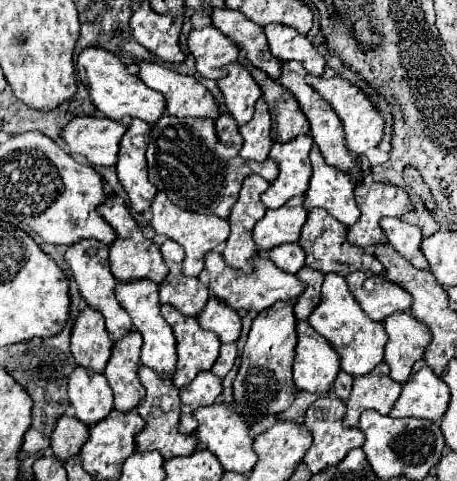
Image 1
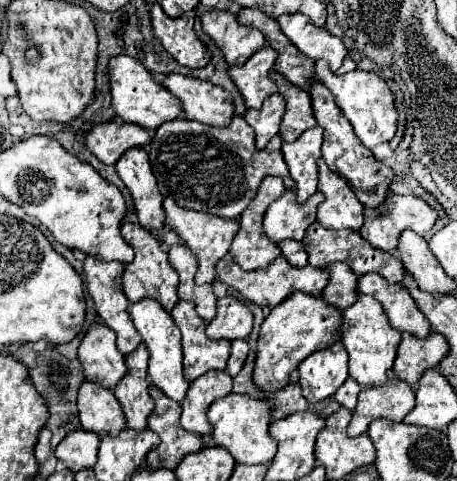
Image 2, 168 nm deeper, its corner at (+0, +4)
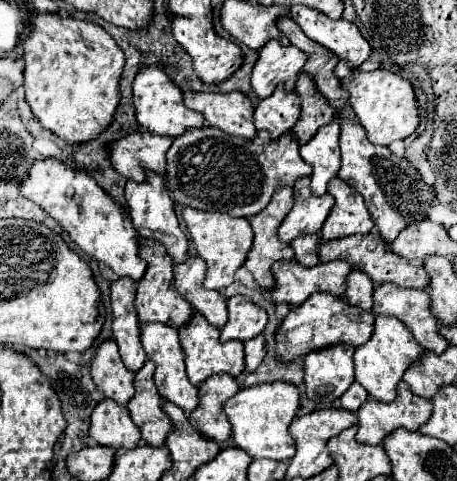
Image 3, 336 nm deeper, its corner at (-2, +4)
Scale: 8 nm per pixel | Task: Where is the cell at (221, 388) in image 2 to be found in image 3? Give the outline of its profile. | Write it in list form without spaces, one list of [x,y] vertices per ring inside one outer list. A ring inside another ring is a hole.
[[[214,375],[200,385],[200,405],[194,413],[190,413],[190,423],[200,435],[224,443],[230,439],[230,423],[222,411],[222,405],[240,391],[238,383],[230,375]]]

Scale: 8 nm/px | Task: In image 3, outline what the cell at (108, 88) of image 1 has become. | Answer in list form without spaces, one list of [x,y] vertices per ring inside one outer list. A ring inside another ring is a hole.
[[[144,67],[134,79],[134,107],[136,107],[136,119],[138,123],[156,135],[172,135],[178,137],[186,133],[186,129],[200,129],[204,127],[202,115],[196,111],[186,109],[184,97],[180,87],[158,67]]]

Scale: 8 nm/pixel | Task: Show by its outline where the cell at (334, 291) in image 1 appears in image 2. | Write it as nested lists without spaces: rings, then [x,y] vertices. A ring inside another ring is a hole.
[[[358,293],[358,299],[354,305],[342,311],[342,325],[338,333],[340,343],[350,355],[350,377],[356,379],[362,387],[372,387],[372,385],[382,385],[386,383],[386,371],[392,369],[396,349],[400,343],[400,331],[392,329],[388,325],[388,319],[382,311],[382,305],[376,303],[376,299]]]

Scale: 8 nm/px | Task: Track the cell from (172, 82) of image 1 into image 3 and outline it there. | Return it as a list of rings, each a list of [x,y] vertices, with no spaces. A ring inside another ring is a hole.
[[[240,91],[232,93],[192,93],[184,99],[188,109],[194,109],[206,117],[210,127],[222,129],[230,135],[254,139],[254,105],[248,95]]]

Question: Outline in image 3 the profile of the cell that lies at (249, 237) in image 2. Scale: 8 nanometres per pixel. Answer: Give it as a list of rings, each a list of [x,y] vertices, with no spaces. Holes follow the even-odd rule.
[[[282,187],[282,189],[278,189],[278,193],[272,197],[272,203],[270,203],[264,211],[260,211],[258,215],[254,215],[254,217],[250,219],[250,225],[252,225],[252,229],[254,229],[254,243],[252,243],[252,249],[250,249],[248,259],[246,259],[244,265],[246,265],[246,269],[254,275],[254,281],[256,281],[256,285],[258,285],[260,289],[266,289],[266,291],[274,289],[274,275],[272,275],[272,269],[270,269],[274,261],[294,259],[294,249],[278,239],[278,227],[280,227],[282,219],[288,215],[288,211],[290,211],[292,205],[294,205],[294,191],[292,191],[292,187]]]

